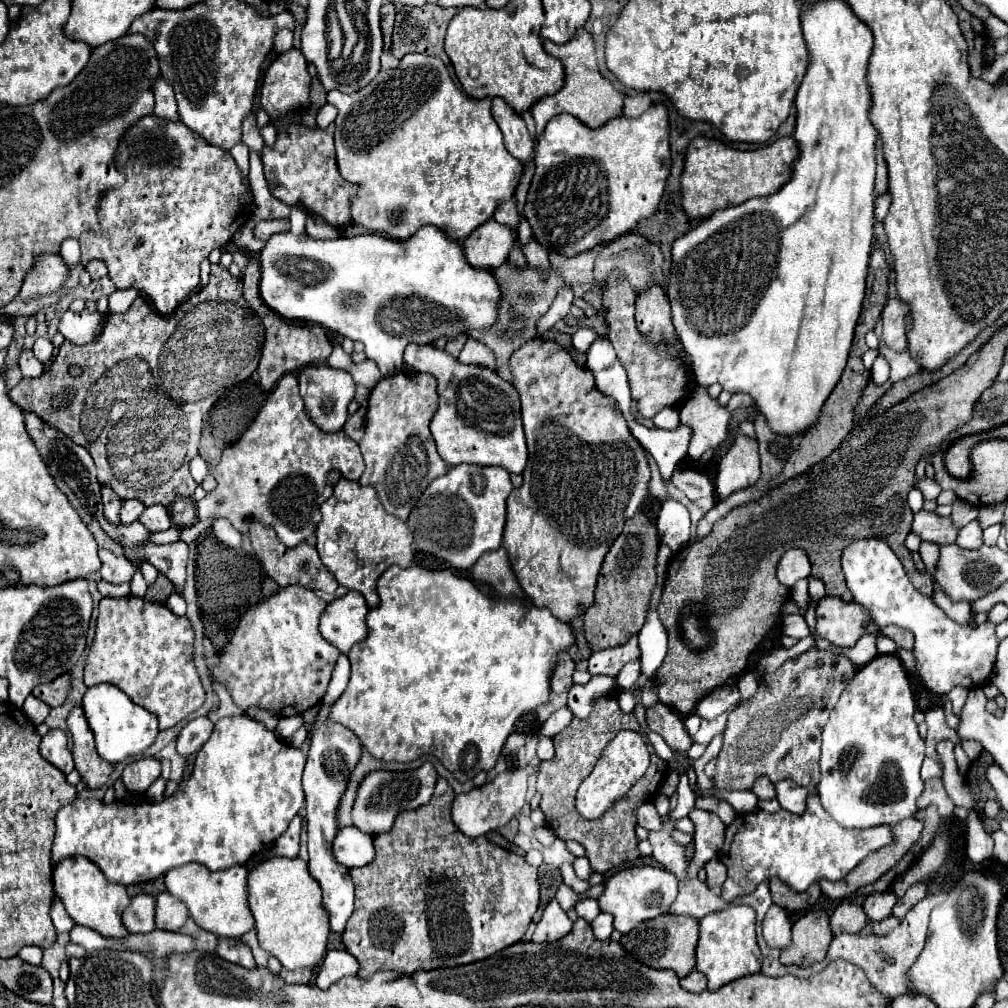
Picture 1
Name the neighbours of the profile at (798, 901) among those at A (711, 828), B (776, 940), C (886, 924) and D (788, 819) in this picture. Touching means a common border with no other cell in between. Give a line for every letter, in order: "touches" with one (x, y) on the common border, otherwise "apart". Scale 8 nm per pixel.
A: apart
B: touches (782, 907)
C: apart
D: touches (790, 886)

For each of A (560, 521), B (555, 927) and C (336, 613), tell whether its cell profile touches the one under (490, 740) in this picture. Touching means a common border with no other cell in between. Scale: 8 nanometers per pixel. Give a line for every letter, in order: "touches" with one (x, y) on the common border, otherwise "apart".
A: touches (549, 610)
B: apart
C: touches (366, 629)

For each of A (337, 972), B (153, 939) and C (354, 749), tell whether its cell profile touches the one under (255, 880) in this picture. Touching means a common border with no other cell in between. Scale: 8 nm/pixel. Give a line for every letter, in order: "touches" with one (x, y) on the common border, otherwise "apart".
A: touches (320, 962)
B: apart
C: touches (321, 895)

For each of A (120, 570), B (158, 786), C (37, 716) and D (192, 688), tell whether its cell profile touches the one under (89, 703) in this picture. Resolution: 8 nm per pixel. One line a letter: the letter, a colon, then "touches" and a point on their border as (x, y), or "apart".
A: apart
B: apart
C: apart
D: touches (130, 699)

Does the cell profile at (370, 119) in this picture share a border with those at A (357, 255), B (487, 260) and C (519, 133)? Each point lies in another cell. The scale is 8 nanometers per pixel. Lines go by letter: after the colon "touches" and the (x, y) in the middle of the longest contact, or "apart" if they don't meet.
A: touches (439, 230)
B: touches (476, 228)
C: touches (502, 137)

